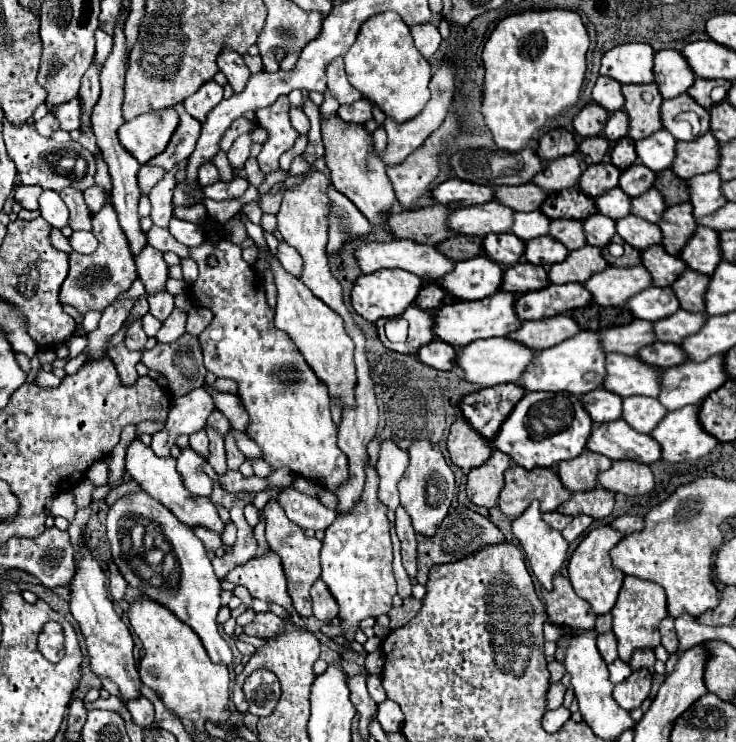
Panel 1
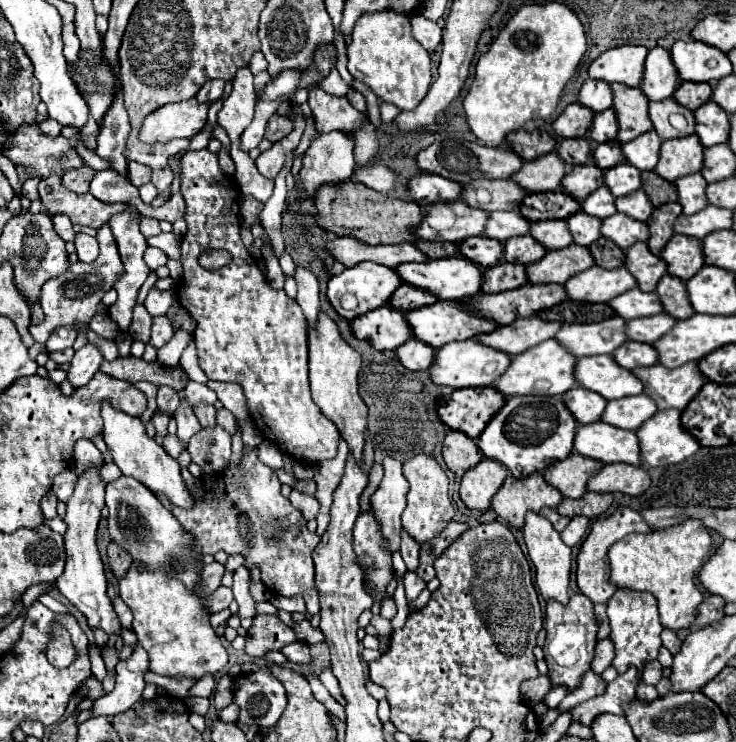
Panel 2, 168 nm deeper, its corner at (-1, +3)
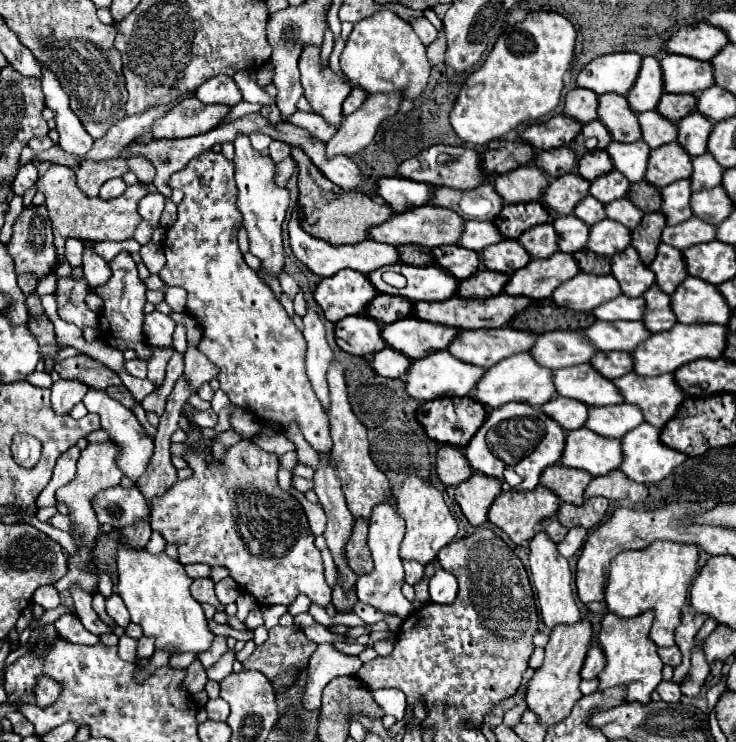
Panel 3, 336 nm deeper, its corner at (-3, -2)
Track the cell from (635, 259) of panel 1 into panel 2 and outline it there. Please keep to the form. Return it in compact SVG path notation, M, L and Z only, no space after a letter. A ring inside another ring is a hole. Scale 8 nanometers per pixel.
M600 237L588 249L590 249L596 265L602 265L604 269L616 269L616 267L624 265L624 251L620 247L614 247L614 243L610 243L608 239Z

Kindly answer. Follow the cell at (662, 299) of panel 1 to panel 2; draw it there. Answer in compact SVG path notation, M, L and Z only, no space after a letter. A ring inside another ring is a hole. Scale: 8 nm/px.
M638 287L614 297L608 305L616 311L616 315L620 315L624 319L648 317L648 315L662 313L662 305L658 303L658 297L654 293L638 291Z

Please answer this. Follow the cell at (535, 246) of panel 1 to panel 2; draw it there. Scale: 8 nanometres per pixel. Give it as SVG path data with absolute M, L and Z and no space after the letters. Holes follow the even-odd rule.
M530 235L510 237L504 243L504 259L510 263L530 265L530 263L536 263L538 259L542 259L544 255L546 255L546 249L540 243L534 243L534 239Z

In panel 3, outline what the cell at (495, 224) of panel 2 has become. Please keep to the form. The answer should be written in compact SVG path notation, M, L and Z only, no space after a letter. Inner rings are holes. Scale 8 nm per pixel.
M468 220L464 224L464 234L460 238L460 246L482 252L484 248L498 244L504 236L500 236L500 230L496 228L494 222L478 222L478 220Z

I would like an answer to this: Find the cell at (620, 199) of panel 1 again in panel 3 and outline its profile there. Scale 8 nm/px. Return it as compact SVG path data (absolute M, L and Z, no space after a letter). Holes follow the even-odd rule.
M586 196L576 208L574 208L574 214L586 222L588 226L594 226L598 224L600 220L604 220L604 204L600 200L596 200L594 196Z

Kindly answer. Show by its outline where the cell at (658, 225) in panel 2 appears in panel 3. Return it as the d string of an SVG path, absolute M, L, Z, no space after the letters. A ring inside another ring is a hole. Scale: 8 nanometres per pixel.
M654 212L654 214L644 214L644 220L632 232L634 234L632 244L638 250L638 254L646 266L656 256L656 248L660 244L660 232L664 228L666 228L666 216L662 212Z

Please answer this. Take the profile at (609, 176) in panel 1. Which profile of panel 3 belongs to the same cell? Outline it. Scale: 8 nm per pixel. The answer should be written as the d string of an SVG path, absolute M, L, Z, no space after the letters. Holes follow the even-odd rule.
M574 172L564 174L556 180L552 178L550 186L546 188L546 192L542 196L542 204L556 216L572 214L576 204L590 194L588 188L590 188L590 182Z

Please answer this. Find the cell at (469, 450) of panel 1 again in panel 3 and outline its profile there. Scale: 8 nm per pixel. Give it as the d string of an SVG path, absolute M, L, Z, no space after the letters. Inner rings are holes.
M450 444L440 446L436 456L436 472L446 486L458 486L472 476L472 468L468 468L468 460L464 460L464 450Z

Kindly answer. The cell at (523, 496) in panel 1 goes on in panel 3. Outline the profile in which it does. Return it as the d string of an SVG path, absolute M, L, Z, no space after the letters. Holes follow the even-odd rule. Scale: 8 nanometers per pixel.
M536 486L530 492L502 492L488 512L492 524L502 528L514 544L526 544L536 534L536 524L554 516L560 508L560 498L546 486Z

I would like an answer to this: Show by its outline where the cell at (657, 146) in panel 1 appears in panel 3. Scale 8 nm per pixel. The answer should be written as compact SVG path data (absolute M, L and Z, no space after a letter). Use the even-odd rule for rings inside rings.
M644 140L632 144L610 142L606 152L610 154L614 168L622 172L630 182L644 180L644 172L648 168L648 156L650 156L650 148L648 144L644 144Z

